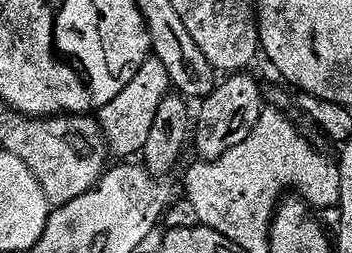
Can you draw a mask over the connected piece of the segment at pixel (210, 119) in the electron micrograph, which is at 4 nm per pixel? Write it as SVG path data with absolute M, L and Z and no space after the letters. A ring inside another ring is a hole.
M233 73L216 86L209 98L200 102L197 127L193 129L193 147L196 147L200 160L215 162L237 145L241 145L251 136L260 113L265 109L265 97L261 95L258 83L249 73Z

